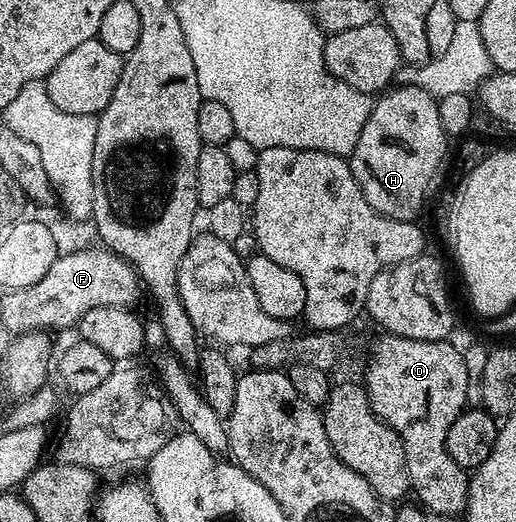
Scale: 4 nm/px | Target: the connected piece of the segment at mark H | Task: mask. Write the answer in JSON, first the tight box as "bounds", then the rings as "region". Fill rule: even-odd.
{"bounds":[349,85,449,220],"region":[[[395,85],[374,100],[369,121],[349,157],[351,172],[369,205],[386,219],[418,220],[427,190],[447,155],[449,137],[441,129],[439,100],[425,89]]]}

